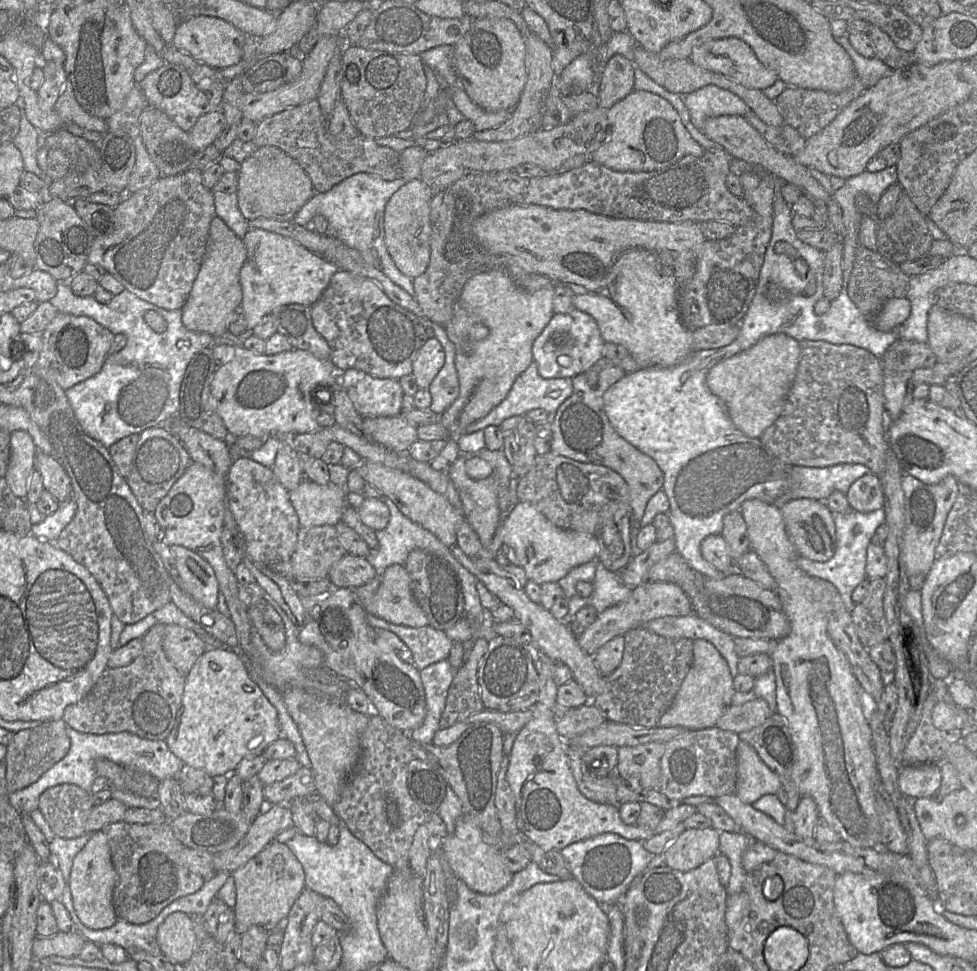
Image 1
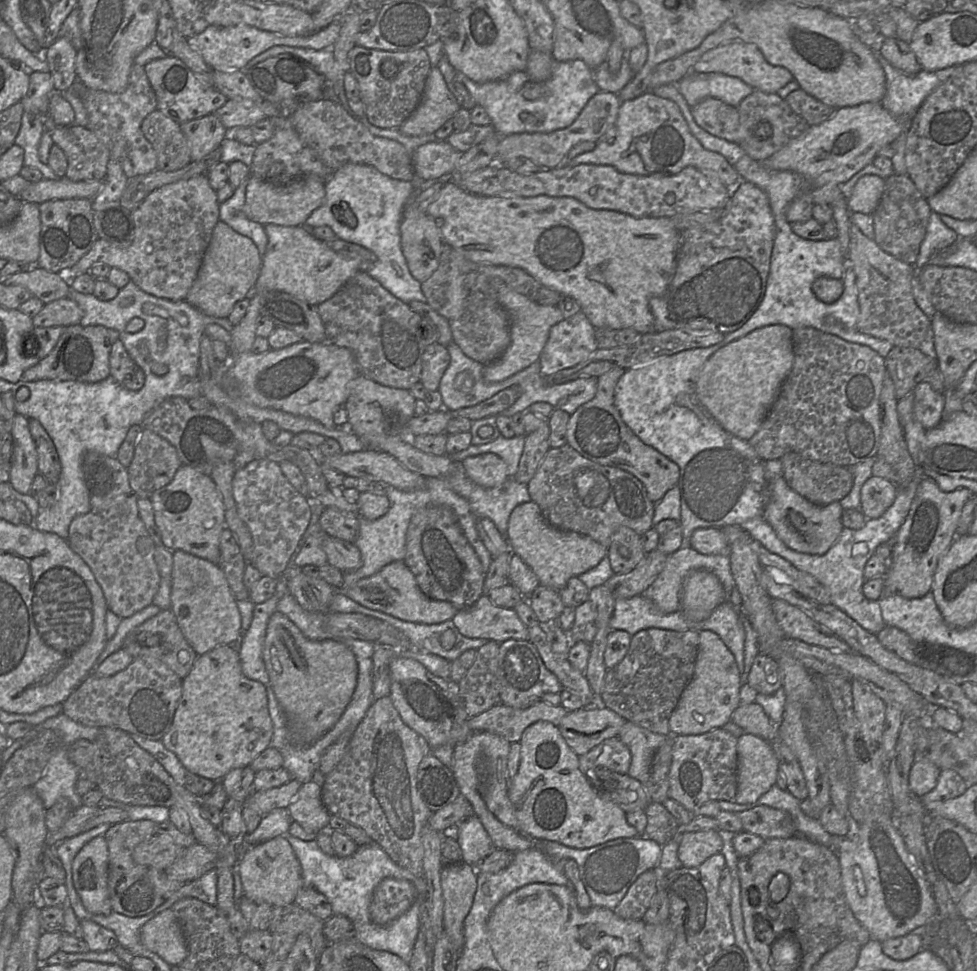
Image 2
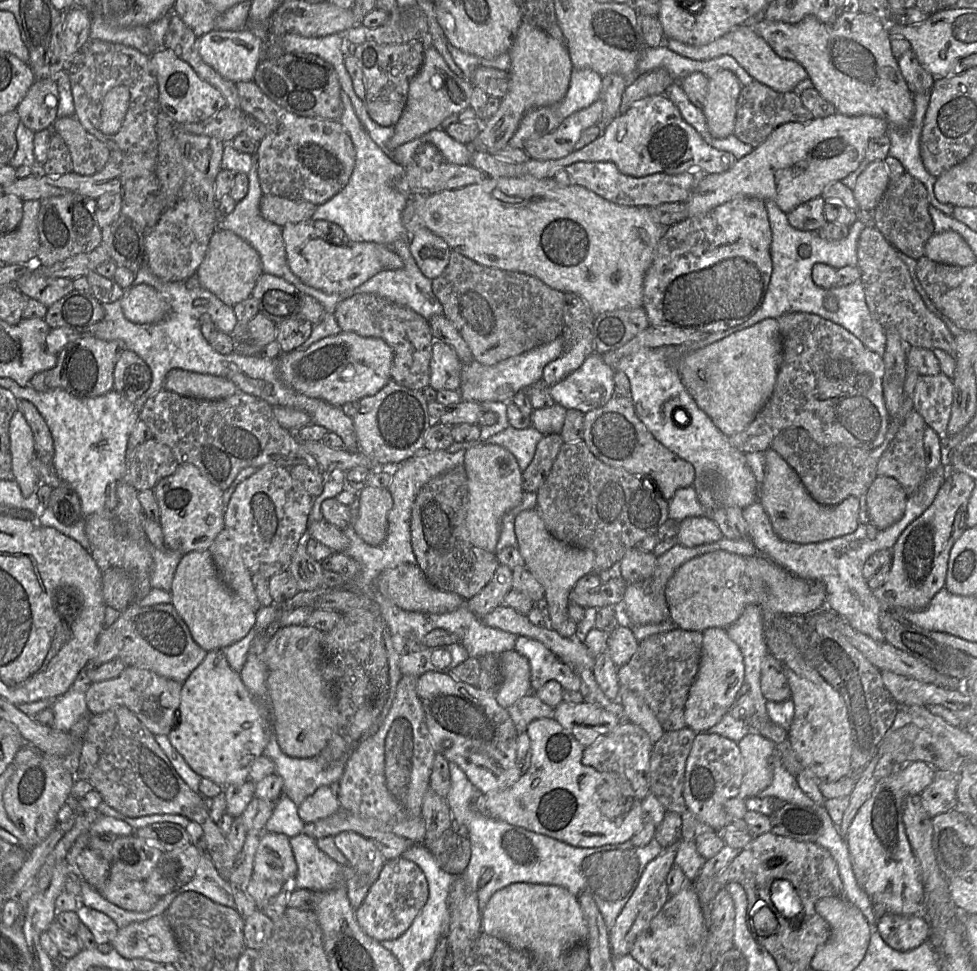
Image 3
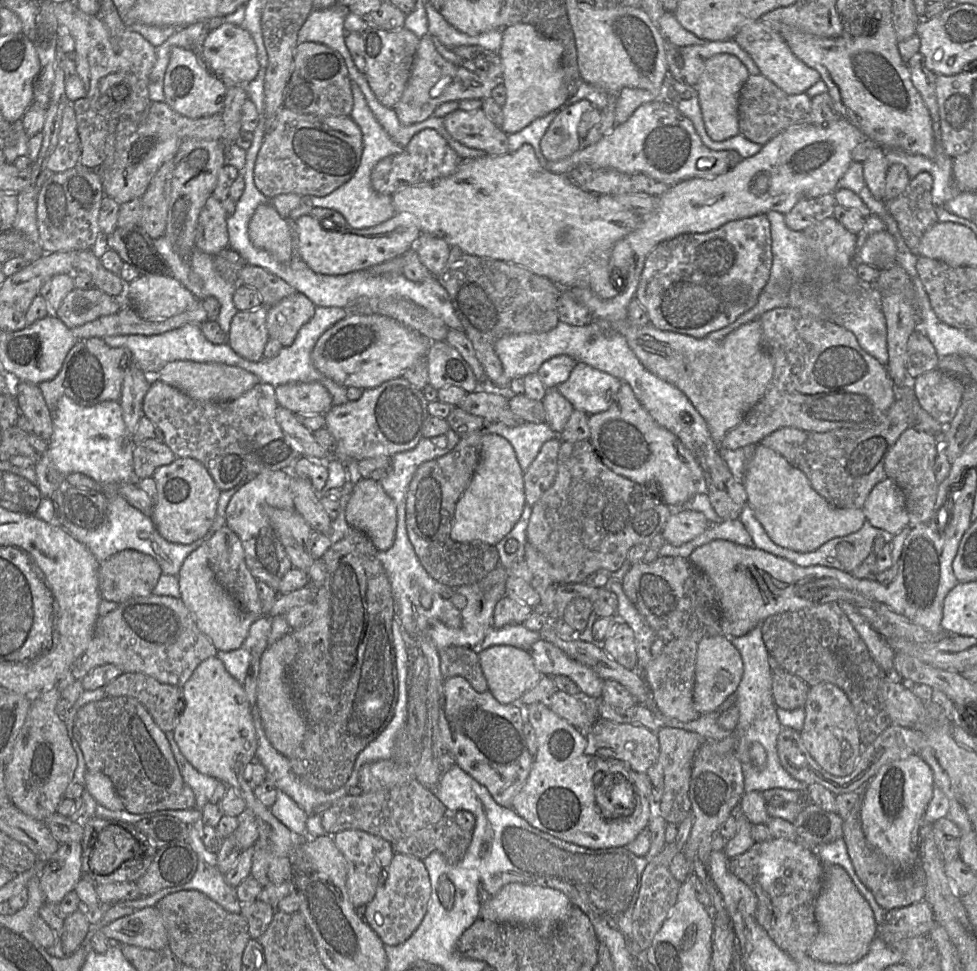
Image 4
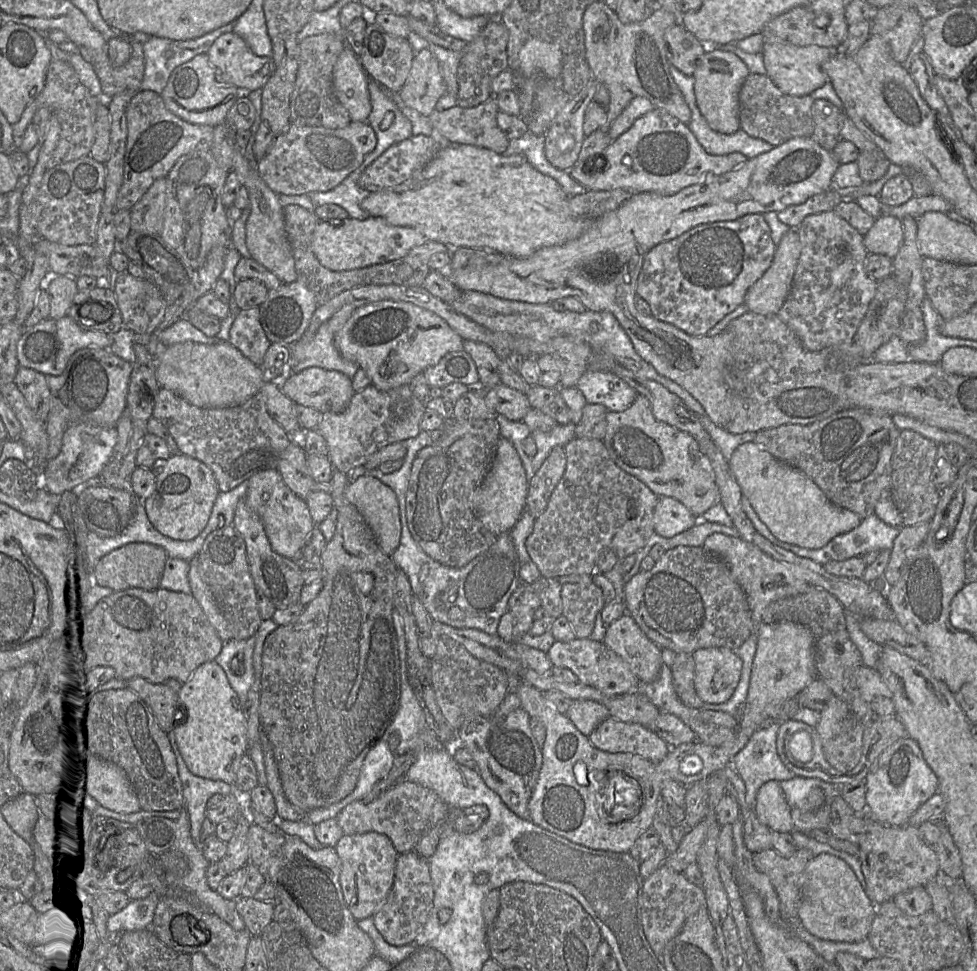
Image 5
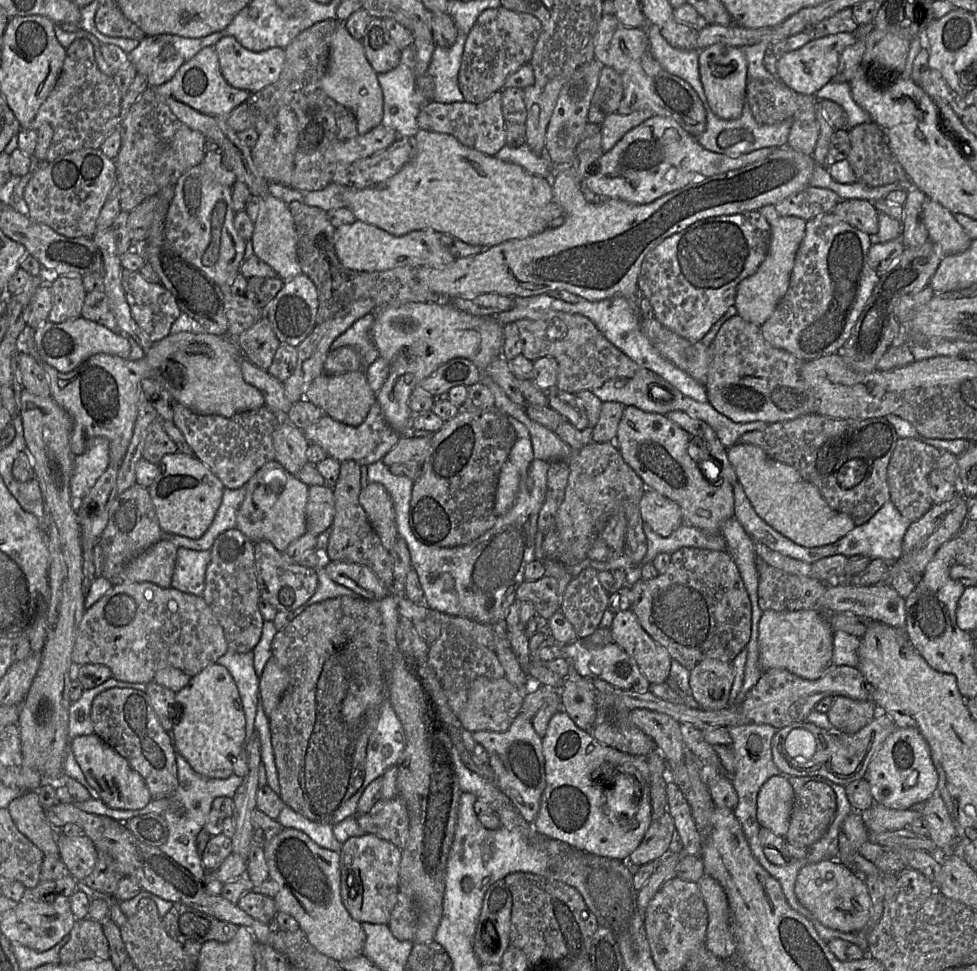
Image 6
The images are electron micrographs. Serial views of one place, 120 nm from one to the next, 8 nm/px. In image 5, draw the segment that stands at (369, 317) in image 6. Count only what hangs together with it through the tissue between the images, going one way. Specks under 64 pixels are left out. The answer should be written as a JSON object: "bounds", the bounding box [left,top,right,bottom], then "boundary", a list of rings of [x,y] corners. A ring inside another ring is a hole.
{"bounds":[287,305,360,379],"boundary":[[[344,305],[330,319],[324,322],[317,330],[314,339],[305,350],[304,357],[301,360],[295,362],[290,350],[290,366],[287,375],[298,374],[310,367],[319,367],[342,372],[353,379],[360,367],[357,363],[345,359],[339,353],[334,344],[334,337],[354,311],[353,306]]]}

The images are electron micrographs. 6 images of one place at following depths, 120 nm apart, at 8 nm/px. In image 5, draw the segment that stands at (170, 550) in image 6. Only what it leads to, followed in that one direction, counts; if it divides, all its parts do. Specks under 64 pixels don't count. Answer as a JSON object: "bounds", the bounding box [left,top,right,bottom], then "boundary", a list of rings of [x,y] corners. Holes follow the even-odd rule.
{"bounds":[93,543,167,591],"boundary":[[[130,543],[104,556],[93,569],[93,582],[113,591],[140,588],[147,591],[157,590],[162,579],[167,552],[160,546],[149,543]]]}

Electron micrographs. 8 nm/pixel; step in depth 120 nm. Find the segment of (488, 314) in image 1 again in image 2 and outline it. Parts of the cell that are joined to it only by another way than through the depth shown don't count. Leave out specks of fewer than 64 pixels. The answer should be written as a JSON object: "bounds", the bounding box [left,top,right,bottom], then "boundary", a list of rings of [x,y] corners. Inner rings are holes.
{"bounds":[483,285,564,382],"boundary":[[[507,285],[499,288],[497,300],[510,316],[511,342],[499,359],[484,366],[483,376],[488,382],[503,381],[538,361],[551,328],[564,319],[557,306],[533,302]]]}

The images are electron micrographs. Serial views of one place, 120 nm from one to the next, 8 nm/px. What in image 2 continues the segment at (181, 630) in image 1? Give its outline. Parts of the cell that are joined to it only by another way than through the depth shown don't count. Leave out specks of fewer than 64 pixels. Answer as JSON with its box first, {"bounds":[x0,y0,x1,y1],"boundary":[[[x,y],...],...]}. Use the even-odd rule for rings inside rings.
{"bounds":[123,608,198,679],"boundary":[[[170,608],[161,610],[157,615],[133,629],[126,637],[123,647],[134,658],[147,656],[160,660],[181,679],[189,674],[198,657],[185,639]]]}

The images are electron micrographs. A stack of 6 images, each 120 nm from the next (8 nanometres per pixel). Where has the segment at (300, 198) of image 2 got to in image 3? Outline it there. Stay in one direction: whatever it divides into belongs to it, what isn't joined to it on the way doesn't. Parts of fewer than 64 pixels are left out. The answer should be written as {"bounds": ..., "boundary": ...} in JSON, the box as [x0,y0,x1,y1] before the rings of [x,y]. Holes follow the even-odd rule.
{"bounds":[260,194,316,226],"boundary":[[[264,194],[260,200],[262,217],[279,226],[310,220],[316,207],[306,200],[293,200],[272,194]]]}

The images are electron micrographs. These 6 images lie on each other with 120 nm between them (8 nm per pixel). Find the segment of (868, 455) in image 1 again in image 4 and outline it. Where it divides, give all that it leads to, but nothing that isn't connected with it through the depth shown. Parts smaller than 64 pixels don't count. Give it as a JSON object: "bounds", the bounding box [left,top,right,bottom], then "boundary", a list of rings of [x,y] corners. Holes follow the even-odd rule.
{"bounds":[720,308,898,450],"boundary":[[[775,308],[758,319],[762,327],[762,346],[774,364],[772,380],[764,396],[748,411],[742,422],[720,441],[724,449],[735,450],[757,445],[772,432],[795,427],[806,431],[829,432],[843,428],[869,429],[880,423],[897,398],[898,391],[886,365],[866,352],[855,335],[830,319],[803,314],[795,308]]]}

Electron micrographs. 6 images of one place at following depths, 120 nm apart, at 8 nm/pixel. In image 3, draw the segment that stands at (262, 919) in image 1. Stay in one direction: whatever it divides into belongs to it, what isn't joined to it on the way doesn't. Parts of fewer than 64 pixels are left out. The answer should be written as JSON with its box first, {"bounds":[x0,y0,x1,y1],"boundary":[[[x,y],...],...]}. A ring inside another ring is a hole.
{"bounds":[252,831,297,885],"boundary":[[[263,831],[254,858],[252,879],[291,885],[297,865],[290,838],[282,833]]]}

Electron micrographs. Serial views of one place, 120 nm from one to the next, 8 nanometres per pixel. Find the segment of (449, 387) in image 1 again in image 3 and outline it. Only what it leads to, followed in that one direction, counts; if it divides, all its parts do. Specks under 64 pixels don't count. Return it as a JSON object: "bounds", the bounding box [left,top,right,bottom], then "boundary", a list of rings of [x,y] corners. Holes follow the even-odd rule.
{"bounds":[459,337,564,404],"boundary":[[[561,337],[537,346],[522,354],[509,357],[496,365],[486,366],[476,360],[464,362],[461,370],[459,392],[463,401],[474,401],[480,404],[491,401],[509,402],[520,390],[526,390],[543,381],[543,370],[564,351],[564,340]]]}

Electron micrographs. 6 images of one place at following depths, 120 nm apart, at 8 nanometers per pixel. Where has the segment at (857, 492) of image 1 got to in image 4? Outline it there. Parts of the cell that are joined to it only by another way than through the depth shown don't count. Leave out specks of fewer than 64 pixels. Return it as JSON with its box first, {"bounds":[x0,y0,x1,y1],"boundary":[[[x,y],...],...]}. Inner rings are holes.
{"bounds":[863,478,909,535],"boundary":[[[891,478],[873,487],[863,505],[863,511],[866,520],[874,527],[892,535],[909,523],[905,495]]]}

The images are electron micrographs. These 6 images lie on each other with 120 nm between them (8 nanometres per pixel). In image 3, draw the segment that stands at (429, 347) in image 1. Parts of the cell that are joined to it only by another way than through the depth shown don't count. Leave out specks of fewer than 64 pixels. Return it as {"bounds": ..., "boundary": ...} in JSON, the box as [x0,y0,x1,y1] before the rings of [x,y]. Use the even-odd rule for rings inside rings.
{"bounds":[429,340,463,391],"boundary":[[[434,340],[430,360],[429,386],[436,391],[459,390],[463,362],[448,344]]]}

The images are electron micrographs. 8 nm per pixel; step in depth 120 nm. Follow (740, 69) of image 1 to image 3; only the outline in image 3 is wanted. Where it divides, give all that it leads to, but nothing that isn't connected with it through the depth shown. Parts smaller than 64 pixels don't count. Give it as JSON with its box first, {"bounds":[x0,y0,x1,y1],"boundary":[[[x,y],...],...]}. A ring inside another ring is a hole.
{"bounds":[664,25,808,93],"boundary":[[[741,25],[702,46],[688,45],[670,38],[665,39],[664,45],[673,52],[693,60],[703,61],[730,55],[755,81],[779,93],[793,92],[798,83],[808,78],[806,70],[799,63],[779,57],[751,25]]]}

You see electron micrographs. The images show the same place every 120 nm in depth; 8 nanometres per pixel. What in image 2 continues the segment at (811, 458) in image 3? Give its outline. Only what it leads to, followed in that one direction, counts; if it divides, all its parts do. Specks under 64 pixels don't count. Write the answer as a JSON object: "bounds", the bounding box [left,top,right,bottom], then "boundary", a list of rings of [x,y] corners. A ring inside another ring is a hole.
{"bounds":[779,346,938,504],"boundary":[[[893,346],[885,357],[886,374],[892,379],[897,399],[914,390],[930,373],[938,369],[933,359],[917,348]],[[794,452],[779,460],[783,464],[783,477],[790,488],[813,504],[839,502],[853,487],[849,467],[813,461]]]}

